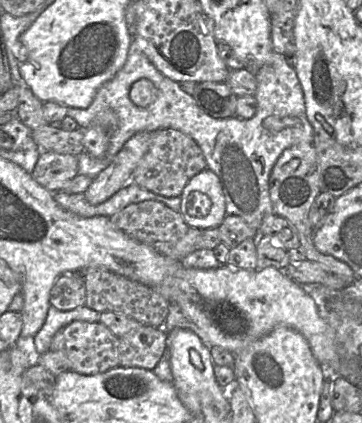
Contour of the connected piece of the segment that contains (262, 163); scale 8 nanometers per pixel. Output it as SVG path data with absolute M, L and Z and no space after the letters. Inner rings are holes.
M135 39L132 40L128 56L123 67L115 76L104 83L96 92L91 105L86 109L70 107L68 116L73 118L78 129L87 129L92 125L102 125L111 129L111 136L105 154L93 157L86 151L79 154L78 174L88 176L92 180L105 169L120 151L125 142L141 131L154 132L158 129L173 128L191 137L201 148L207 163L207 169L219 178L225 196L226 214L241 217L251 227L259 230L263 218L273 213L273 205L269 196L269 177L271 170L281 153L294 145L301 143L313 144L314 130L306 116L303 90L294 67L290 66L282 54L272 52L268 60L254 71L257 80L257 90L254 95L257 101L256 114L250 119L237 116L216 119L205 113L196 103L192 95L187 94L178 82L162 74L141 50ZM139 79L149 79L157 89L157 99L147 107L136 106L129 97L132 84Z

